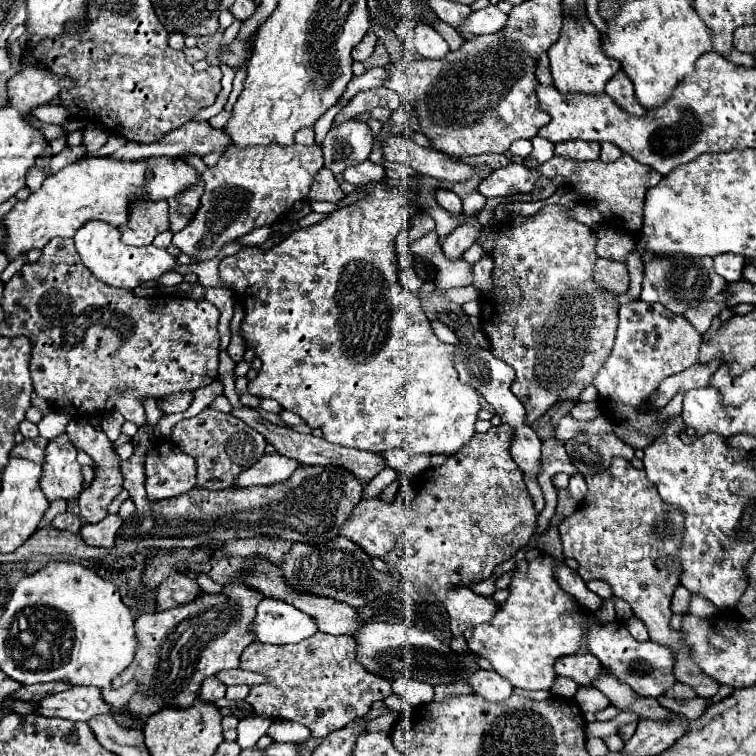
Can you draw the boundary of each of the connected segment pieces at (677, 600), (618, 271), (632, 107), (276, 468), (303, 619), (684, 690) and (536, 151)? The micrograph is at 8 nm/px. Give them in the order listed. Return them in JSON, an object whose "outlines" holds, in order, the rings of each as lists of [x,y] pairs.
{"outlines":[[[[682,585],[674,591],[674,597],[672,597],[672,613],[680,613],[684,615],[688,611],[688,605],[690,605],[690,593],[688,589],[684,589]]],[[[600,259],[596,261],[596,273],[594,279],[598,287],[612,291],[612,293],[626,293],[628,291],[628,271],[626,263],[612,261],[612,259]]],[[[624,71],[616,73],[616,77],[612,77],[612,81],[608,81],[606,89],[604,89],[624,111],[632,113],[632,115],[646,115],[646,109],[636,101],[634,97],[634,89],[632,89],[632,81],[626,77]]],[[[264,455],[256,465],[240,473],[236,477],[236,485],[232,487],[252,487],[252,485],[272,485],[286,481],[292,471],[298,467],[298,461],[292,461],[284,455]]],[[[262,599],[250,631],[260,643],[288,645],[312,637],[316,633],[316,623],[312,621],[312,617],[284,601]]],[[[676,683],[676,685],[670,687],[664,695],[672,697],[672,699],[676,699],[676,701],[684,701],[684,699],[692,699],[692,697],[696,697],[696,693],[694,693],[688,685],[684,685],[684,683]]],[[[534,137],[532,139],[532,153],[530,153],[530,157],[536,161],[536,163],[546,163],[548,159],[552,159],[554,157],[554,145],[550,143],[550,141],[544,141],[542,137]]]]}

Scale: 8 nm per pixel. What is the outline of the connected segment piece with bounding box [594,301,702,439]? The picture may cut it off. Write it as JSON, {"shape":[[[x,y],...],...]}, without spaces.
{"shape":[[[632,301],[632,305],[622,305],[620,307],[620,323],[618,323],[618,335],[614,349],[604,363],[604,367],[596,373],[594,377],[594,387],[598,389],[598,403],[602,413],[612,419],[618,425],[630,425],[636,431],[658,439],[664,429],[668,427],[668,419],[658,417],[658,409],[652,409],[648,405],[648,397],[660,387],[660,381],[664,381],[670,375],[676,375],[690,365],[696,363],[696,349],[700,349],[702,335],[696,333],[696,329],[680,315],[674,315],[660,303],[644,303],[644,301]]]}

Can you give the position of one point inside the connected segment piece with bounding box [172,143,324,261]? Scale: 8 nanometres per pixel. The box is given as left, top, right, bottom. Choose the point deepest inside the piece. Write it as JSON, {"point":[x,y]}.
{"point":[248,188]}

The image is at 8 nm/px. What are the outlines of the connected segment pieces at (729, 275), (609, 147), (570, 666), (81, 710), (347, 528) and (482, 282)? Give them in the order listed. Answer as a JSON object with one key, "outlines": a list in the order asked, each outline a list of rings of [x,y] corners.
{"outlines":[[[[732,253],[714,257],[714,269],[728,283],[740,281],[740,275],[742,275],[742,269],[744,269],[744,257],[732,257]]],[[[602,143],[602,153],[600,153],[600,159],[602,159],[604,163],[616,161],[620,155],[622,155],[622,151],[620,151],[616,145],[612,145],[612,143]]],[[[580,651],[568,657],[560,657],[556,661],[556,673],[570,677],[572,681],[576,681],[578,685],[590,685],[592,679],[602,671],[600,661],[588,653],[588,651]]],[[[72,687],[68,691],[44,697],[38,703],[36,715],[42,717],[60,717],[70,721],[90,721],[96,715],[112,713],[110,707],[102,701],[100,691],[94,687]]],[[[364,497],[338,529],[338,537],[350,539],[370,557],[384,559],[400,537],[400,505]]],[[[484,255],[478,263],[474,263],[474,287],[480,293],[488,293],[492,289],[490,271],[492,271],[492,257],[490,255]]]]}

